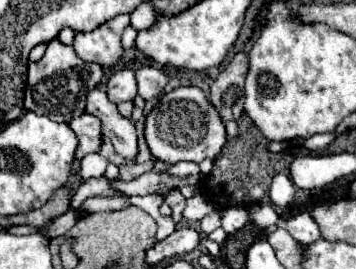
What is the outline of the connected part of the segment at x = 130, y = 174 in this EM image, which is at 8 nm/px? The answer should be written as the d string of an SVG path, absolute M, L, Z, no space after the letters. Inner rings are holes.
M154 160L138 164L123 164L119 166L119 179L123 181L133 180L140 175L151 171L153 168Z

